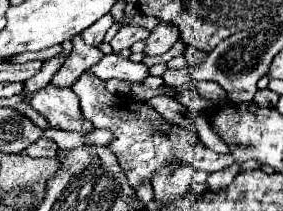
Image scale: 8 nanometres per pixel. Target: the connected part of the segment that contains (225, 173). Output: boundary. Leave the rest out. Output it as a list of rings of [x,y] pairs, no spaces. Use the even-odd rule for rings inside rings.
[[[234,163],[232,166],[215,173],[212,173],[207,180],[208,189],[216,193],[233,181],[241,168],[240,163]]]

